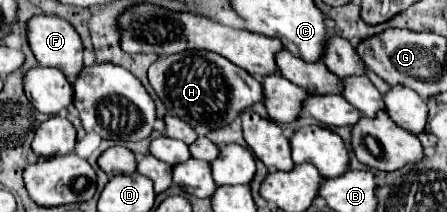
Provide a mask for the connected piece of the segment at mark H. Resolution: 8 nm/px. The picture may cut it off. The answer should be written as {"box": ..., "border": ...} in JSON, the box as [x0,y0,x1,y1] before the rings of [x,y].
{"box":[148,51,264,127],"border":[[[182,51],[174,55],[162,55],[156,63],[150,65],[148,79],[156,95],[166,105],[168,115],[184,119],[192,127],[226,127],[236,117],[240,117],[242,111],[264,99],[262,81],[210,51]]]}

